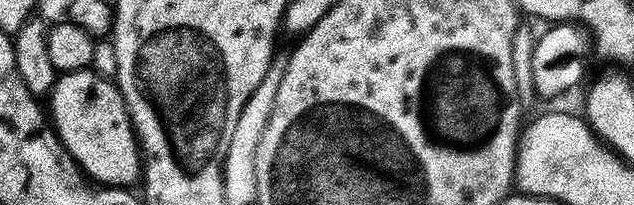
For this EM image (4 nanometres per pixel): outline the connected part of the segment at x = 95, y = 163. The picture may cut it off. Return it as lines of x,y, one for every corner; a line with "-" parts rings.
93,69
62,74
54,86
52,95
54,114
52,110
52,126
66,151
71,154
82,168
83,174
89,176
95,183
106,188
134,188
144,178
144,155
138,145
138,134
130,119
130,111
122,99
122,91
109,77
103,76

